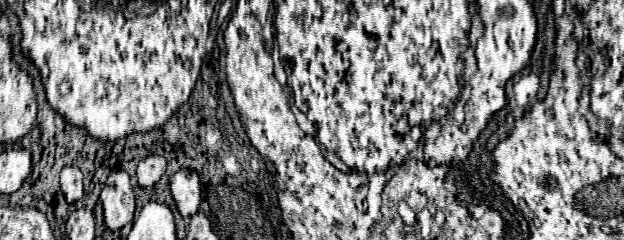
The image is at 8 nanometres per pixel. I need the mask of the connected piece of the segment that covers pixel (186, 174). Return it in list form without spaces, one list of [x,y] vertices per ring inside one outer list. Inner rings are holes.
[[[181,168],[171,176],[171,194],[177,210],[183,218],[193,216],[201,204],[201,182],[199,174],[189,168]]]

